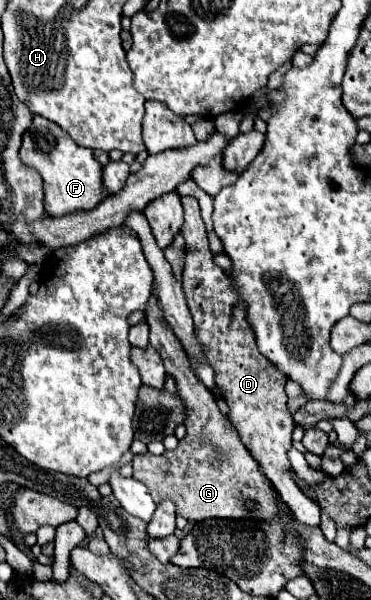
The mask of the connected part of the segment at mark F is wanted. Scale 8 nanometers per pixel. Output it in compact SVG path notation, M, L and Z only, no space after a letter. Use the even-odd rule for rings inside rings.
M33 116L33 126L23 134L23 146L19 154L27 166L37 168L43 176L45 212L50 217L91 210L107 196L101 182L101 164L93 158L91 150L77 146L65 130L41 116Z

